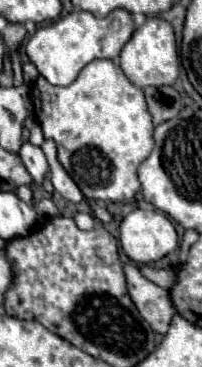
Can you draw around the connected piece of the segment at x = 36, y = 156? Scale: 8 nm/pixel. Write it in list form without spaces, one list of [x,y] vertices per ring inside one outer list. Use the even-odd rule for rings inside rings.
[[[23,142],[19,156],[21,156],[27,172],[33,176],[35,186],[41,186],[49,172],[49,162],[47,162],[43,150],[39,146],[33,146],[31,142]]]

